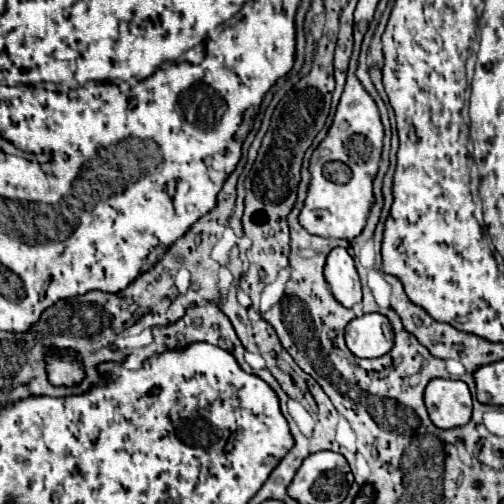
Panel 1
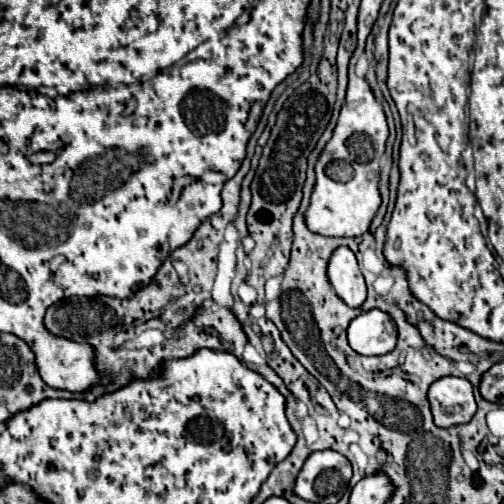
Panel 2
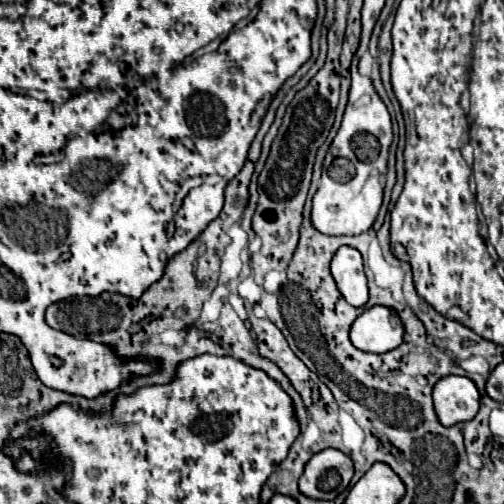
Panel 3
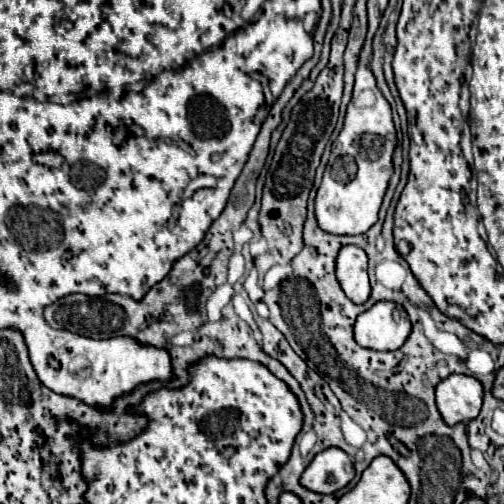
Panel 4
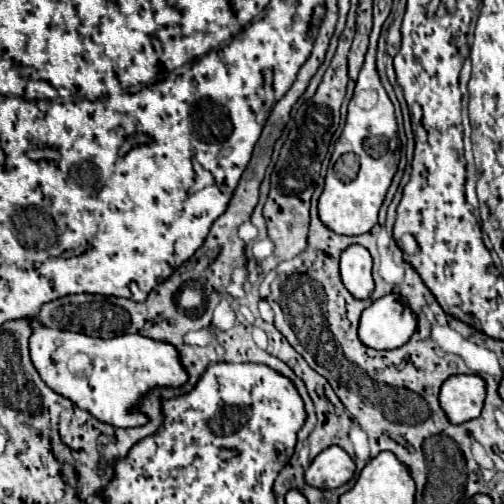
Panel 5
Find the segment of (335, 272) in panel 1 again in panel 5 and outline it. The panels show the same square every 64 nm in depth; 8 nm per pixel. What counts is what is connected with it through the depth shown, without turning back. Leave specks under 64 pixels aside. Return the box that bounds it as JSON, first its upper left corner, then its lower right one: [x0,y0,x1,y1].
[340,246,374,300]

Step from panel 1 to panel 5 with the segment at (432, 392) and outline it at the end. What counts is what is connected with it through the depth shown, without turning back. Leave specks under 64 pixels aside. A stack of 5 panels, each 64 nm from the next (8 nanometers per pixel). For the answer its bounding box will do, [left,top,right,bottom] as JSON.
[440,374,486,424]

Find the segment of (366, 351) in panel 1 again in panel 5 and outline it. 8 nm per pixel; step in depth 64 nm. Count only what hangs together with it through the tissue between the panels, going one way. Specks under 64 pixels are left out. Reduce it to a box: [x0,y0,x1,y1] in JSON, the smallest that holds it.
[358,294,416,350]

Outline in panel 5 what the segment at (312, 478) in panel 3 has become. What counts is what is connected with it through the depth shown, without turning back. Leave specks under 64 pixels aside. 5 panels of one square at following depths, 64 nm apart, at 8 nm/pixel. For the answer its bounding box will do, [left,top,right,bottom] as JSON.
[304,448,354,490]

